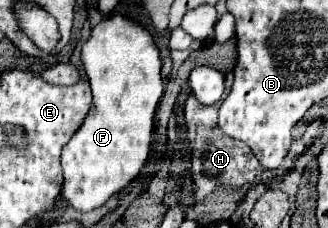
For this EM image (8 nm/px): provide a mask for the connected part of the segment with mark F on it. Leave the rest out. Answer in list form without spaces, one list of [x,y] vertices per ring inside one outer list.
[[[111,16],[105,18],[91,30],[91,38],[85,42],[81,60],[93,90],[93,108],[87,114],[83,126],[73,134],[61,154],[63,166],[63,198],[77,210],[89,212],[103,206],[113,194],[121,192],[133,180],[141,176],[145,162],[149,160],[153,148],[153,132],[155,132],[155,110],[163,96],[163,80],[161,80],[161,58],[159,50],[153,42],[153,36],[139,24],[123,18]]]

